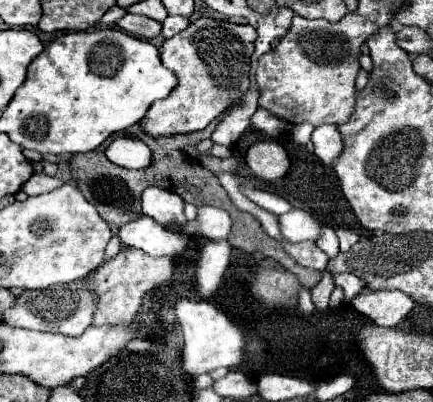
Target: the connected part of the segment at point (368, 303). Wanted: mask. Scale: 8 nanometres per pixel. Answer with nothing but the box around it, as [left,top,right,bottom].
[350,290,416,326]

